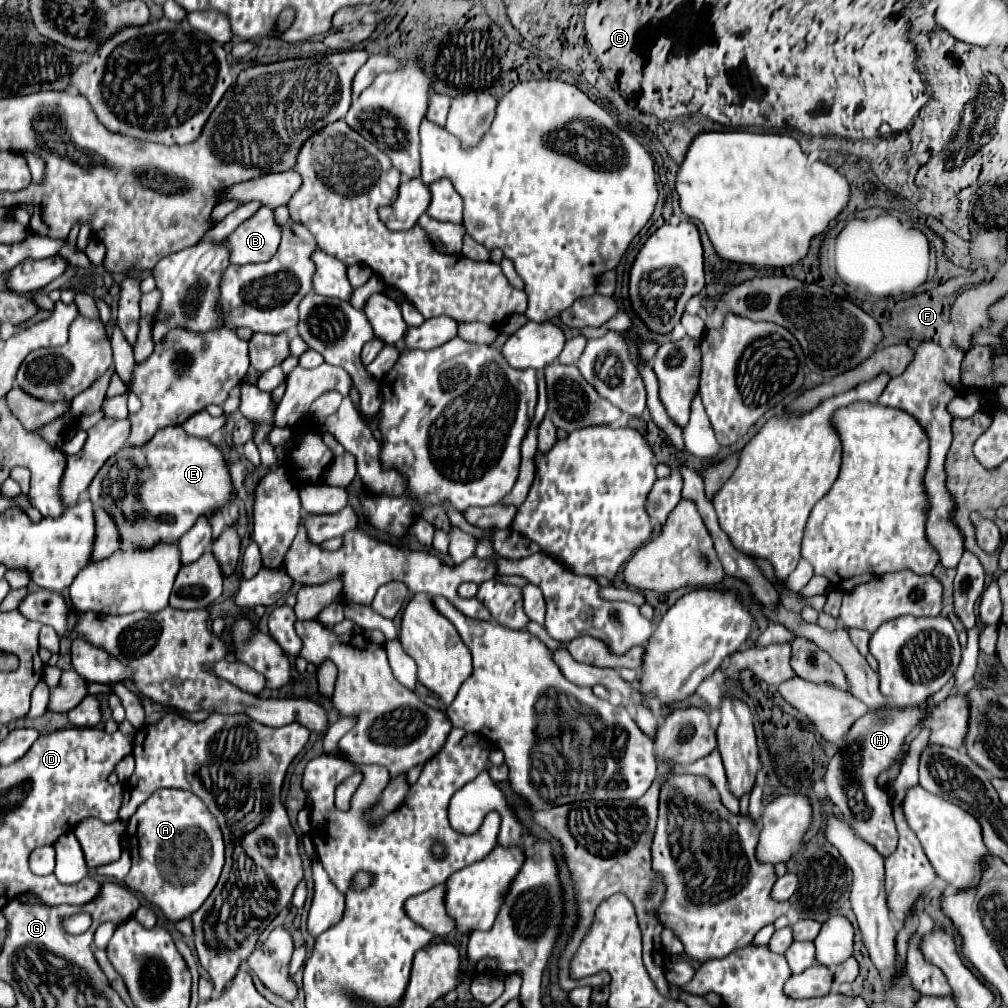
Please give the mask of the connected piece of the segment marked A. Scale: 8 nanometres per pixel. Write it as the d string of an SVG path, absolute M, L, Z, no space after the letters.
M161 788L137 808L133 822L137 822L137 854L123 880L125 886L143 894L173 922L191 916L215 888L225 864L223 832L215 816L195 794Z

